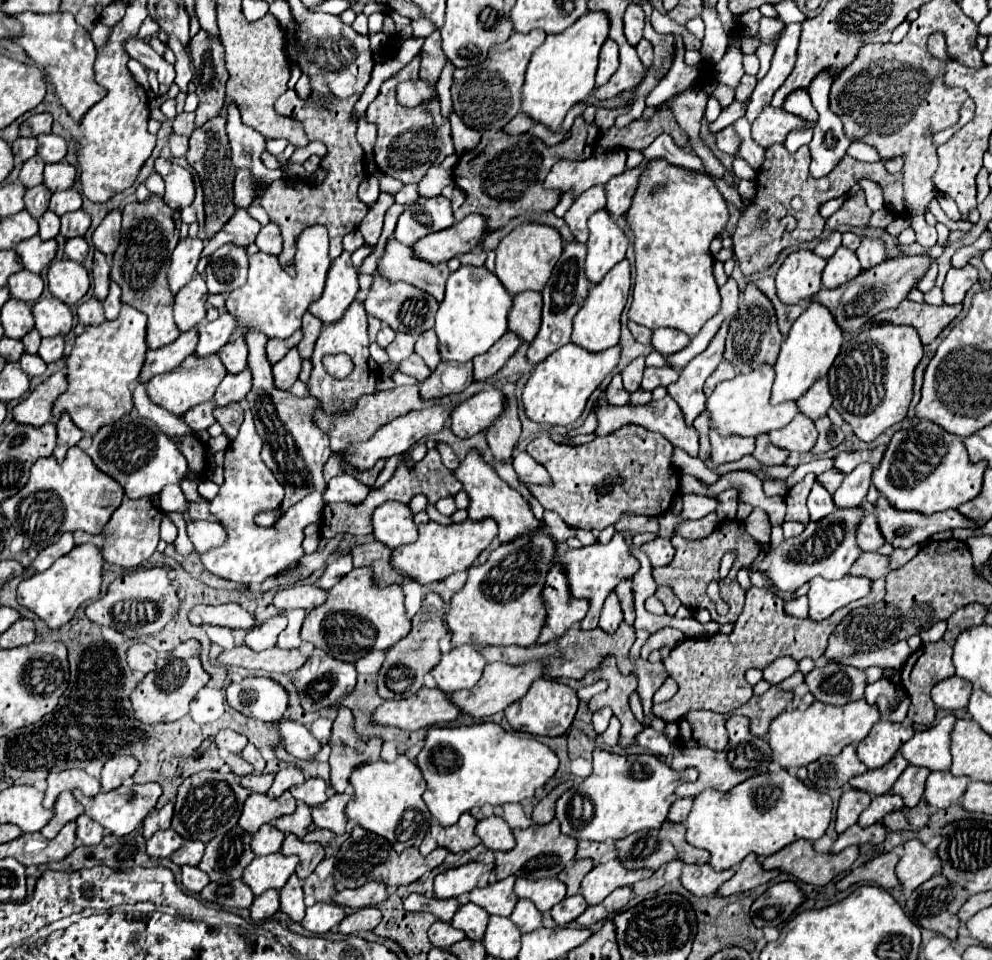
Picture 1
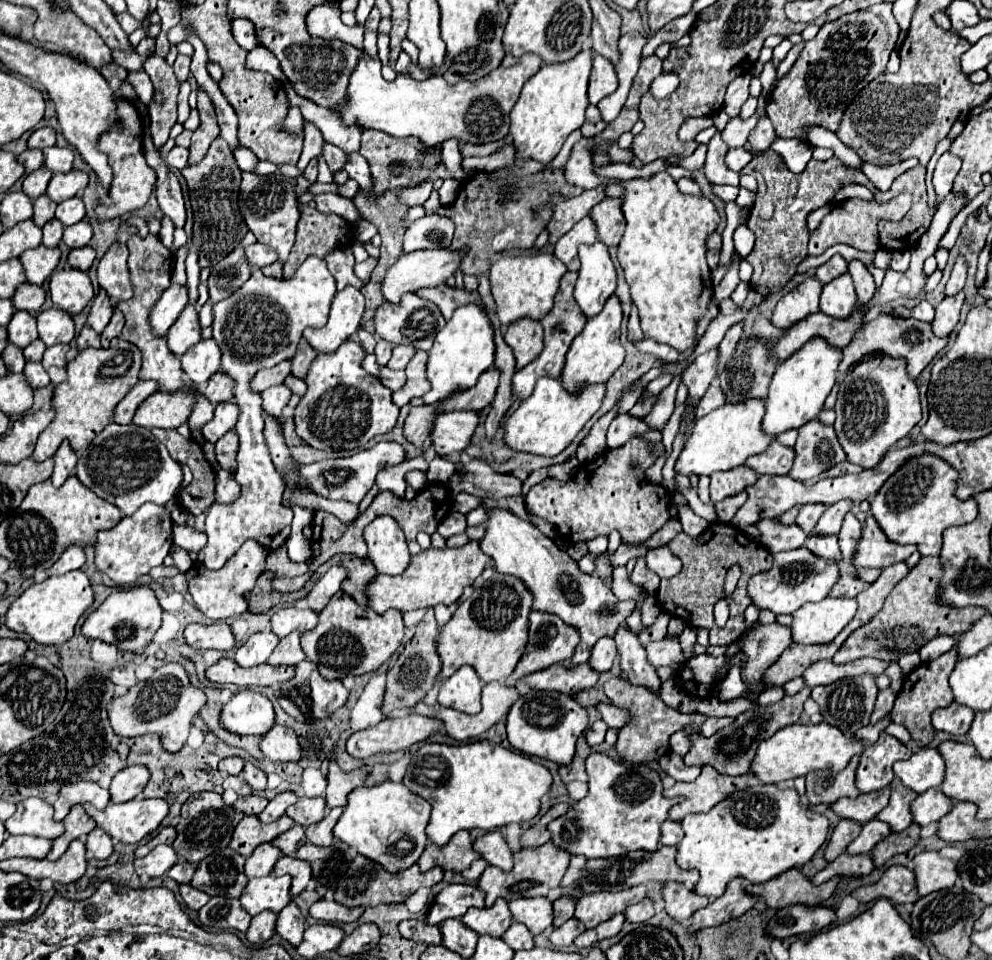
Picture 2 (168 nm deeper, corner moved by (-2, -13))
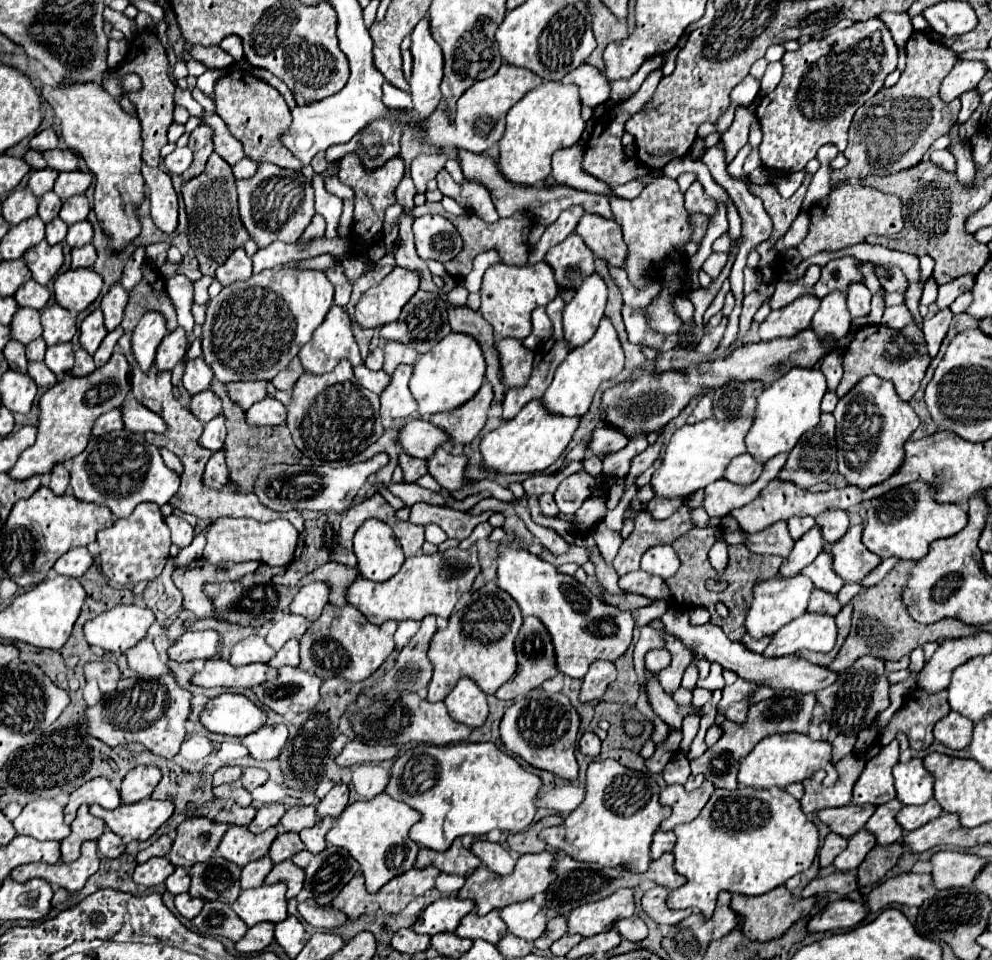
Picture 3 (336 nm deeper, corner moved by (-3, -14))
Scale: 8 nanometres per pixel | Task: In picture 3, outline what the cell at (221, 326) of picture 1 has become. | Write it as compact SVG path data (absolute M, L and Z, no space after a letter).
M188 359L182 375L182 387L190 393L196 395L200 391L206 391L212 381L212 369L204 363L204 359Z

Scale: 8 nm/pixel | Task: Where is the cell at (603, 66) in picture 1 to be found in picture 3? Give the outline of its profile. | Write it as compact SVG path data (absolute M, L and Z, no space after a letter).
M580 65L578 69L570 71L562 83L574 83L578 85L580 89L580 101L582 105L588 105L588 107L596 107L596 105L602 105L608 101L610 97L610 85L608 85L608 79L592 65Z

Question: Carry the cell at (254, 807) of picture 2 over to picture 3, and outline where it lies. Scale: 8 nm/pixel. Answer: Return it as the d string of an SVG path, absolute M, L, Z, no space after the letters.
M230 805L224 807L212 821L214 823L228 823L228 825L240 825L246 827L256 815L254 807L240 807L240 805Z

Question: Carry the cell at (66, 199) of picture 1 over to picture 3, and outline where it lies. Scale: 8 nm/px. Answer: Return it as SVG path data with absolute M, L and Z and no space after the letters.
M76 195L68 201L64 201L62 211L60 211L60 219L68 225L74 225L78 221L84 221L88 217L90 211L90 203L86 199L86 195Z

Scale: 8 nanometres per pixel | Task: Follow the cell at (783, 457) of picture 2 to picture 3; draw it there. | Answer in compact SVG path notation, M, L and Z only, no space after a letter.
M744 453L730 461L730 465L724 471L724 479L736 485L750 485L756 477L760 477L762 469L764 467L760 467L760 463L752 463L752 457Z

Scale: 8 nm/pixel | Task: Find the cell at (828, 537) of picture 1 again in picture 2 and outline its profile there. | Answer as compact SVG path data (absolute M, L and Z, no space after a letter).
M795 548L791 552L773 554L773 566L769 572L759 572L749 580L749 596L759 608L769 608L775 614L793 614L805 602L817 602L829 596L831 588L839 580L839 564L831 558L821 558L807 548Z

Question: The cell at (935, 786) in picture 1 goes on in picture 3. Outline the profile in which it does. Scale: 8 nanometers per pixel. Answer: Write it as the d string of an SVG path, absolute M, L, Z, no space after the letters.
M930 799L924 807L902 807L896 815L896 821L904 831L912 831L912 829L922 827L924 823L936 819L938 815L942 815L940 805L936 803L936 799Z

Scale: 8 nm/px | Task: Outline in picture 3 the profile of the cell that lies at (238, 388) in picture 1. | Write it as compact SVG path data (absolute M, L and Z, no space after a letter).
M220 415L216 419L212 419L208 425L204 425L204 433L200 435L198 443L200 447L216 453L222 449L224 445L224 437L226 437L226 427L224 427L224 419L220 419Z

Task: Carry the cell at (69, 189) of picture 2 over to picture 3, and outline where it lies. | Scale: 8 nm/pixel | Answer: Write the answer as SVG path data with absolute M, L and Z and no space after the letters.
M70 171L70 173L60 173L56 183L54 183L54 193L60 199L70 199L74 195L84 193L92 183L92 175L88 171Z

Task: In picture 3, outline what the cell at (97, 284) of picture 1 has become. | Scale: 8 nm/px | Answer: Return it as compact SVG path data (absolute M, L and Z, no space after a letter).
M96 309L80 325L80 347L90 355L94 355L104 337L106 337L104 317L102 317L102 311Z

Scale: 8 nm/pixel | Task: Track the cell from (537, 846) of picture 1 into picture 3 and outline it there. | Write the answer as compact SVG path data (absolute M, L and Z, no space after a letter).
M542 851L542 853L534 853L534 855L522 855L516 861L514 871L506 877L494 875L486 867L478 867L472 875L466 877L466 883L458 891L458 897L472 899L476 903L476 915L486 915L492 909L504 909L506 905L532 899L536 893L542 893L544 887L548 887L552 883L552 871L550 871L552 863L554 863L554 855L548 851Z

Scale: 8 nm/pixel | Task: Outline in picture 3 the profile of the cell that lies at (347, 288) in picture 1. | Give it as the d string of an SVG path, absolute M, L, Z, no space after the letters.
M332 307L324 323L312 333L312 339L298 353L306 373L322 375L332 371L340 359L348 359L352 367L364 363L352 335L352 321L342 307Z

